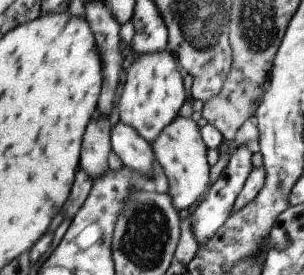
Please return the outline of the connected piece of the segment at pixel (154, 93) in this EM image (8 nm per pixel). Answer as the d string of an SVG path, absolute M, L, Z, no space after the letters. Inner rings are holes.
M169 48L153 53L134 54L127 60L122 92L117 103L119 120L130 125L144 140L153 141L172 122L185 96L182 76L176 70Z

